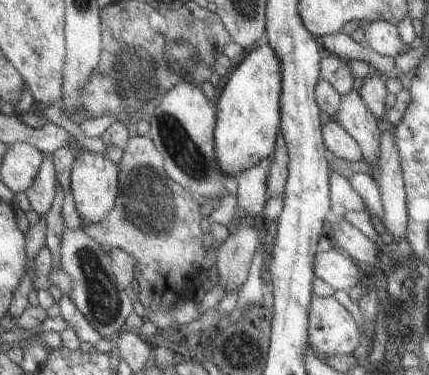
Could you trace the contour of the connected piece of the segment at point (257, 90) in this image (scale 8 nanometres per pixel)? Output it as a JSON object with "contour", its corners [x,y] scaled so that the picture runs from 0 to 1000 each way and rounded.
{"contour":[[[615,107],[571,141],[522,221],[503,275],[501,413],[522,469],[557,469],[566,451],[634,416],[653,355],[655,163]]]}

